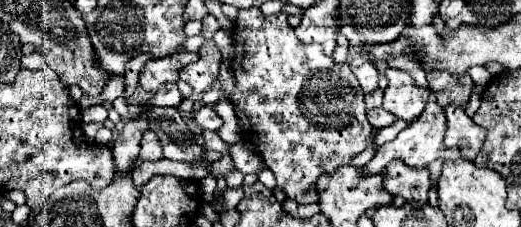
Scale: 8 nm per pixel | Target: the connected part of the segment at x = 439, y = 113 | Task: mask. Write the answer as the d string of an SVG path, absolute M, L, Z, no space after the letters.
M431 92L429 104L425 106L425 112L415 122L411 122L403 132L399 132L399 136L393 142L387 142L387 144L379 146L375 158L363 168L363 172L365 174L383 172L385 166L391 160L403 160L411 168L425 168L425 166L429 166L437 158L441 158L441 160L455 160L455 158L459 158L459 152L455 148L445 148L443 146L443 136L445 136L445 112L437 104L437 100L435 100L435 96Z

